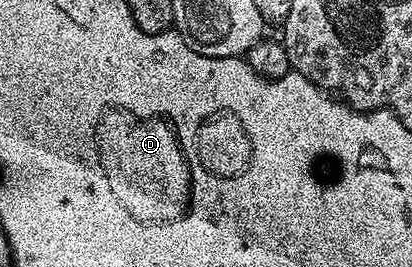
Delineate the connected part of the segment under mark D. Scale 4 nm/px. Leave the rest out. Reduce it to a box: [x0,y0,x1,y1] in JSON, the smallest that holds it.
[91,101,193,229]

